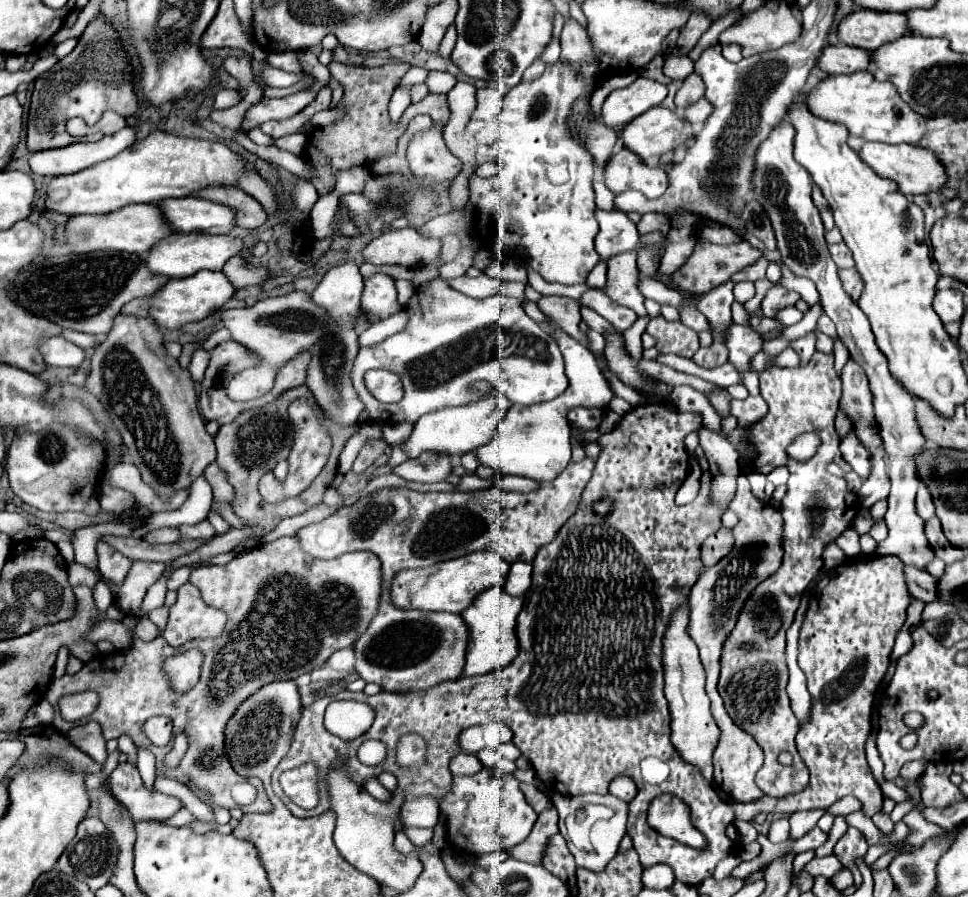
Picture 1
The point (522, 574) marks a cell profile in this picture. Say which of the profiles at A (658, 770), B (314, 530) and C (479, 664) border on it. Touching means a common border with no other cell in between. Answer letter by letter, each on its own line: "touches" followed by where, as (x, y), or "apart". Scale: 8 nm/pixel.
A: touches (531, 580)
B: touches (521, 561)
C: touches (512, 595)

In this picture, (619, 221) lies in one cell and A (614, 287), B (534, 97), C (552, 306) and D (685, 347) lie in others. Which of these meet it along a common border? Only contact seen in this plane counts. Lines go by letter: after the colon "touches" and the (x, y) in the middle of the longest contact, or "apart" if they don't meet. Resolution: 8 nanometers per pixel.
A: touches (620, 253)
B: touches (596, 234)
C: apart
D: apart

